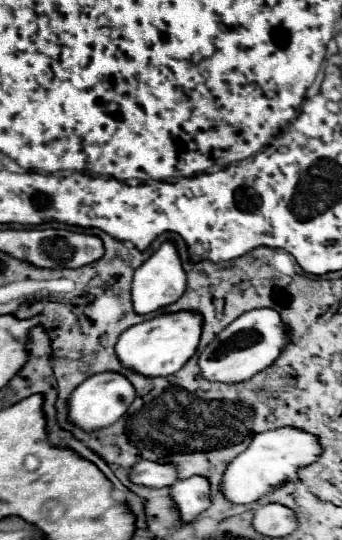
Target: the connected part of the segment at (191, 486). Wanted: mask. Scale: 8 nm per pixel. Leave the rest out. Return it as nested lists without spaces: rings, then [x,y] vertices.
[[[203,476],[179,480],[177,484],[171,486],[171,500],[179,514],[181,524],[193,522],[203,510],[211,506],[207,492],[209,492],[209,482]]]

